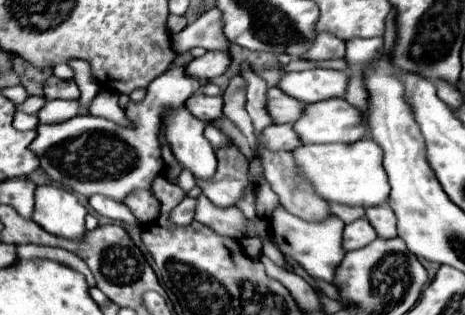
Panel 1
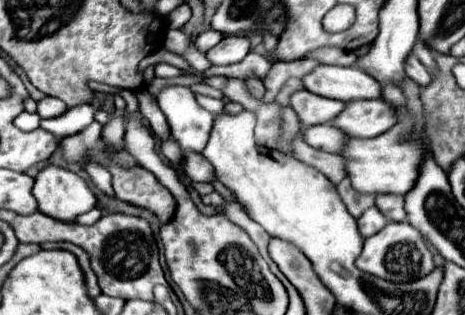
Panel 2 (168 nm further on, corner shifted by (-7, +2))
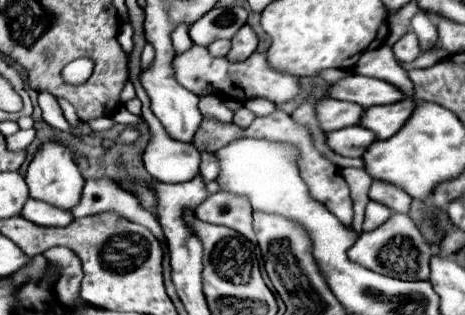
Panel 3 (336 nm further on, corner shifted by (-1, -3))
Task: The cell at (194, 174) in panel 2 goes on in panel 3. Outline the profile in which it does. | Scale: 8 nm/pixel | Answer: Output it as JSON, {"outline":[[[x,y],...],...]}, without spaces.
{"outline":[[[135,22],[135,24],[131,24],[133,28],[135,28],[135,52],[133,52],[133,58],[131,58],[131,64],[133,64],[133,68],[131,68],[131,78],[133,78],[133,84],[135,84],[135,90],[137,90],[137,98],[143,102],[143,118],[147,120],[147,124],[149,124],[149,130],[151,130],[151,140],[149,140],[149,144],[147,144],[147,148],[145,148],[145,152],[143,152],[143,166],[145,166],[145,170],[149,172],[149,176],[153,178],[153,180],[157,180],[157,182],[167,182],[167,184],[177,184],[177,182],[187,182],[187,180],[191,180],[197,172],[199,172],[199,162],[201,162],[201,154],[199,154],[199,150],[197,150],[197,146],[195,144],[183,144],[183,142],[179,142],[179,140],[171,140],[171,136],[165,132],[165,128],[161,126],[161,122],[153,116],[153,112],[149,110],[149,98],[147,98],[147,94],[145,94],[145,90],[143,90],[143,86],[139,84],[139,80],[137,80],[137,72],[139,72],[139,54],[141,54],[141,46],[145,44],[145,36],[143,36],[143,30],[139,30],[139,28],[143,28],[143,22]]]}

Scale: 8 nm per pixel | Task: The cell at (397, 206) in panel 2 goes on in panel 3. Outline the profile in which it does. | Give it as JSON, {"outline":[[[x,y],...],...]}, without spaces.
{"outline":[[[373,180],[369,198],[389,206],[393,212],[409,212],[411,204],[411,196],[403,188],[397,188],[395,184],[383,184],[381,180]]]}

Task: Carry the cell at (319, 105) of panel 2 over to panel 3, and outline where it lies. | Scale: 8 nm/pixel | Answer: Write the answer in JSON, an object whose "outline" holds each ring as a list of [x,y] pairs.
{"outline":[[[333,98],[317,104],[317,118],[325,132],[341,130],[345,126],[357,126],[363,112],[365,112],[365,108],[359,104],[333,100]]]}

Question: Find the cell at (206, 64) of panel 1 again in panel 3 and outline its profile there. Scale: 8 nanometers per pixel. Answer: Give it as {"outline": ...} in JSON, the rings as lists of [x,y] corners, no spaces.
{"outline":[[[245,24],[245,26],[233,36],[231,42],[233,42],[233,46],[231,46],[231,52],[227,54],[227,58],[229,58],[229,60],[245,60],[249,54],[255,52],[255,48],[257,48],[257,44],[259,44],[259,38],[257,38],[255,30],[253,30],[249,24]]]}

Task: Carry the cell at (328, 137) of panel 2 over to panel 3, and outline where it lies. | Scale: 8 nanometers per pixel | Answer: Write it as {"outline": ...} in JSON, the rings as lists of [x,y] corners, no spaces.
{"outline":[[[351,126],[351,128],[329,132],[327,138],[329,138],[329,146],[337,154],[351,156],[351,158],[361,158],[365,154],[365,150],[373,142],[377,142],[377,136],[373,136],[373,132],[369,132],[361,126]]]}

